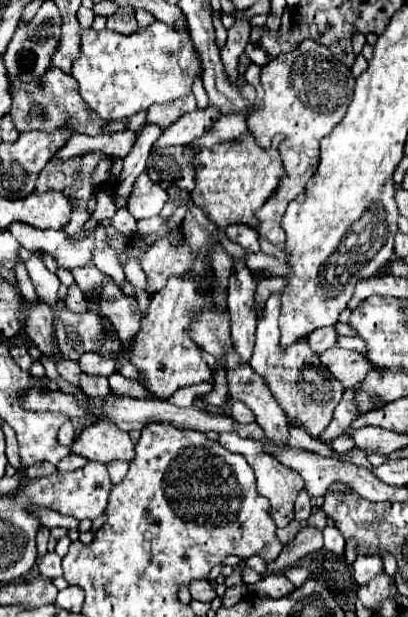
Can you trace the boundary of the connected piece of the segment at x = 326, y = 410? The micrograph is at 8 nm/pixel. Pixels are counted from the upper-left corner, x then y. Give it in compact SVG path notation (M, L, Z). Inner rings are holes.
M272 293L266 301L264 315L256 327L256 347L250 359L250 367L266 379L268 387L274 391L274 399L278 399L288 419L300 421L310 431L312 437L318 437L330 423L332 411L340 403L344 387L320 363L318 353L310 349L306 337L300 337L292 347L288 345L282 349L278 339L278 313L280 313L280 293Z

